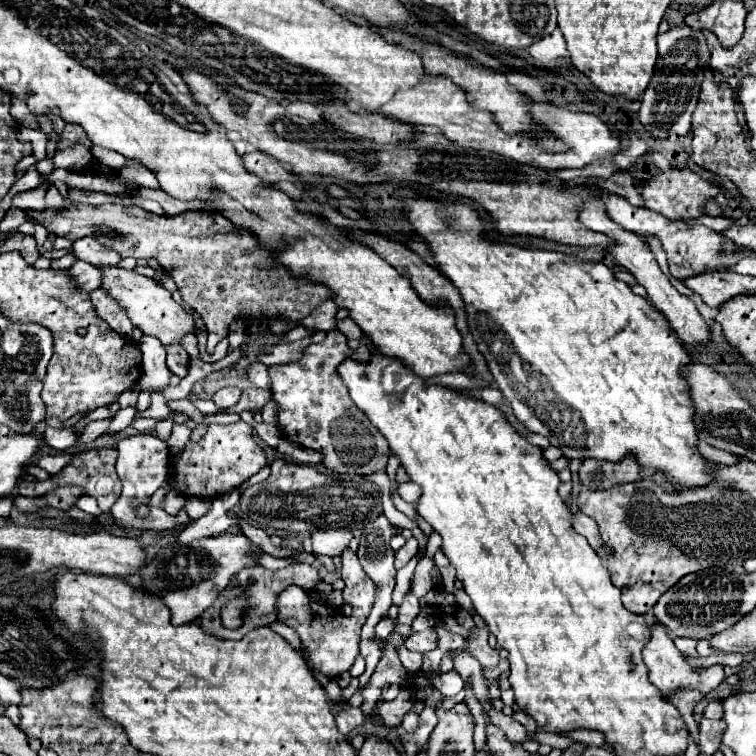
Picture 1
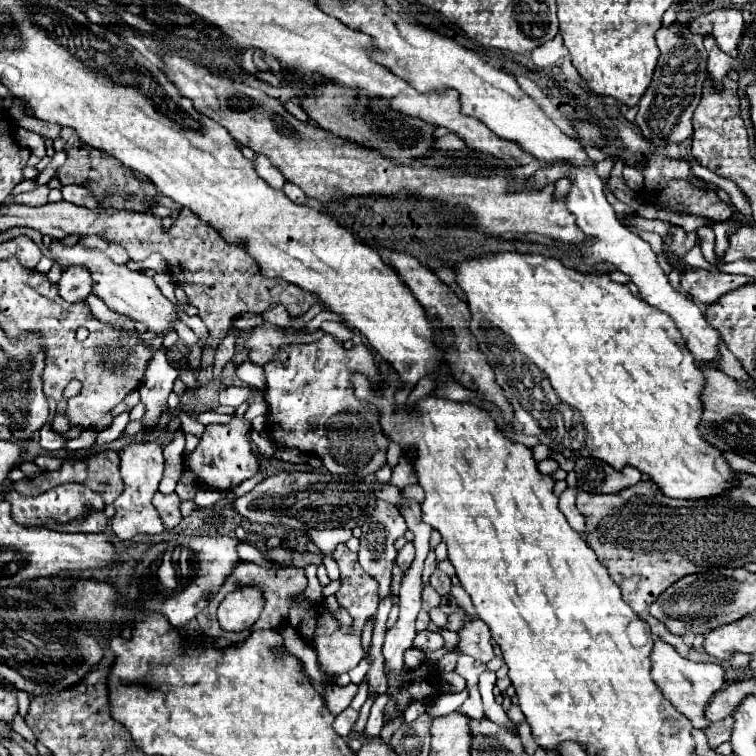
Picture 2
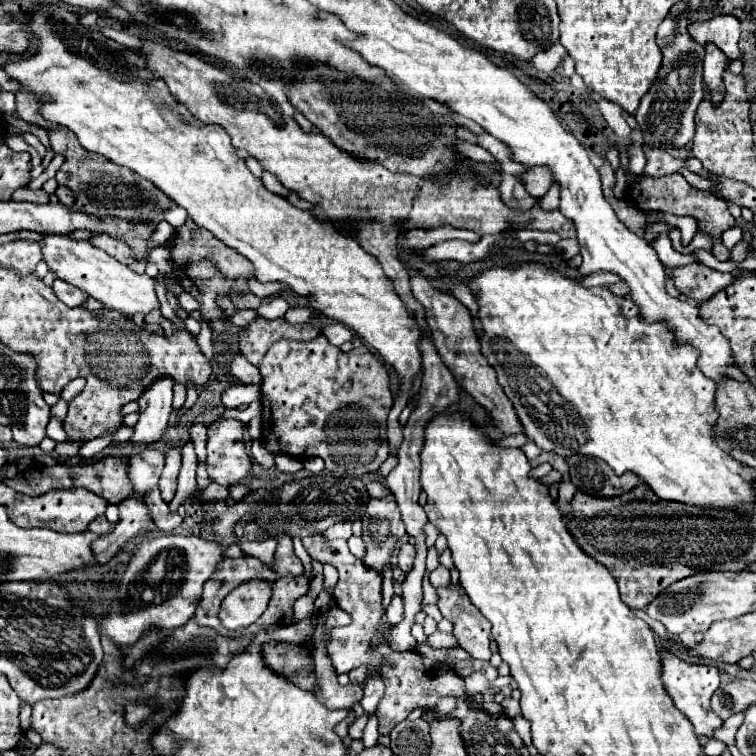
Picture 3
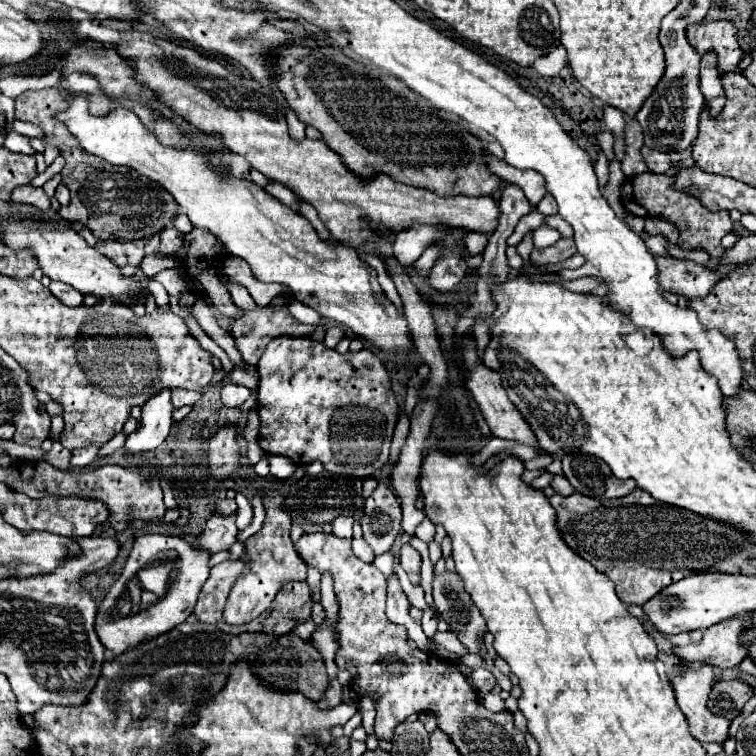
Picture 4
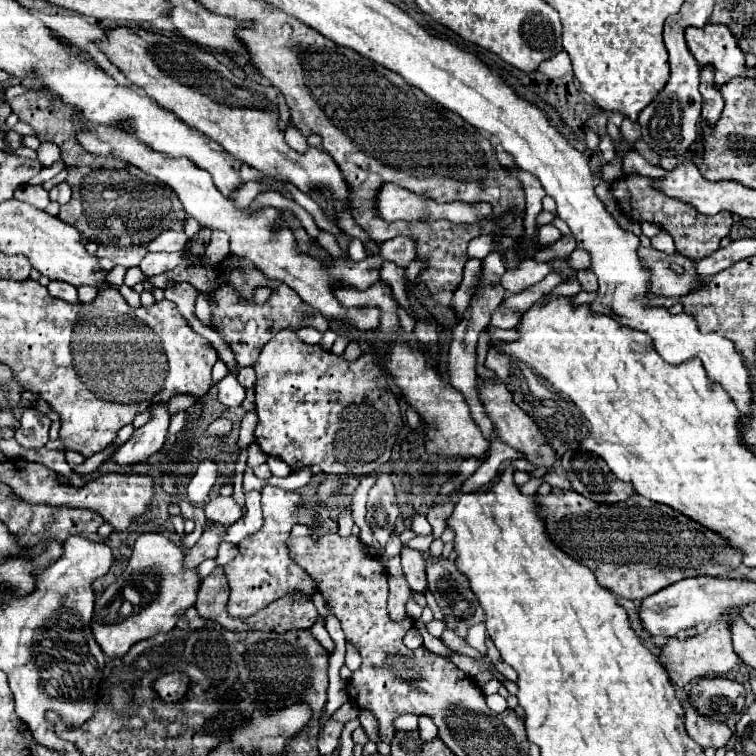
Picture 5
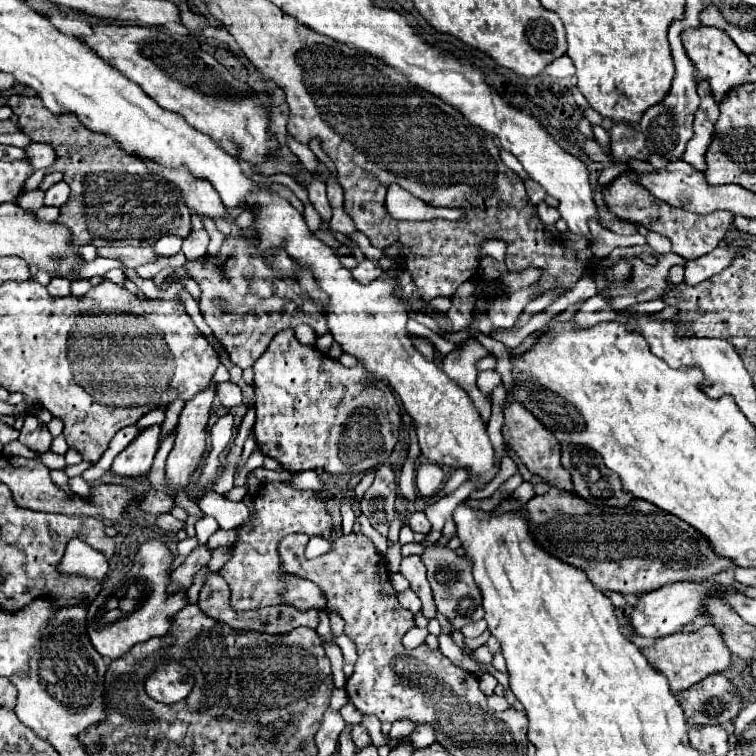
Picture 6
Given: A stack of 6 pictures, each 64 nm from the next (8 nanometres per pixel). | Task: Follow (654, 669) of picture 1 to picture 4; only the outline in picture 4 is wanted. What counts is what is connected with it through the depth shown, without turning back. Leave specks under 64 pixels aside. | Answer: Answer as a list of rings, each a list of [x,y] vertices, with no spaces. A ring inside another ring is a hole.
[[[676,662],[672,666],[672,674],[670,674],[670,684],[672,684],[672,690],[676,694],[676,702],[680,706],[680,710],[684,712],[688,724],[690,724],[690,732],[696,740],[700,740],[702,744],[708,744],[708,742],[724,742],[726,740],[726,734],[728,734],[728,726],[730,722],[718,714],[712,714],[708,710],[708,694],[712,692],[714,684],[716,684],[716,674],[714,674],[714,668],[708,666],[708,664],[701,664],[699,662],[690,663],[688,665],[682,664],[682,662]]]

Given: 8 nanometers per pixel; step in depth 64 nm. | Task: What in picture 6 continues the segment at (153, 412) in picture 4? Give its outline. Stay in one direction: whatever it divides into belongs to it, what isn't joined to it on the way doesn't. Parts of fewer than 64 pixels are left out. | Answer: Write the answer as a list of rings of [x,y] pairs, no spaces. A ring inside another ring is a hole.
[[[162,424],[148,426],[138,432],[138,436],[114,458],[112,472],[120,476],[140,476],[150,470],[152,458],[160,446]]]

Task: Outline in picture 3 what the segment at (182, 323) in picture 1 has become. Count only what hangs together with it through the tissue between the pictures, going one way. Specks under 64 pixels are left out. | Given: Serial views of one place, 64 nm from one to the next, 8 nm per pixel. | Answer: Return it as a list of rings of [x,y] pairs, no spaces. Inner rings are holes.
[[[56,234],[46,236],[46,240],[42,244],[42,256],[44,256],[48,268],[58,278],[82,288],[84,292],[88,292],[92,298],[100,300],[110,310],[116,310],[126,316],[134,316],[134,314],[146,316],[152,310],[160,308],[160,300],[158,300],[156,288],[154,288],[154,278],[132,272],[126,264],[116,262],[104,250],[94,248],[86,240],[74,242],[68,236],[56,236]]]

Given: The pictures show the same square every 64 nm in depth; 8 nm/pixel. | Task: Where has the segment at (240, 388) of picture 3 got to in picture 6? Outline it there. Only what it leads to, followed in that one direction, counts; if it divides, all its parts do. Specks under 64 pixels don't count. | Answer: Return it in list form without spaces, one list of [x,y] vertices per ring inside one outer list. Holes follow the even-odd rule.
[[[230,380],[216,386],[216,396],[220,398],[220,402],[222,402],[226,408],[236,408],[236,406],[240,406],[240,402],[242,402],[240,386],[236,386],[236,384],[230,382]]]

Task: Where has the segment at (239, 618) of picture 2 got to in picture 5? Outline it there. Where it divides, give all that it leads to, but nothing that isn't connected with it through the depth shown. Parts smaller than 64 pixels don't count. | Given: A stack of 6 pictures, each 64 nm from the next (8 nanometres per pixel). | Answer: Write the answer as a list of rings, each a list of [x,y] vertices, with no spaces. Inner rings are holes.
[[[266,486],[262,490],[262,510],[264,510],[264,526],[238,544],[238,556],[224,566],[228,584],[230,584],[230,600],[228,614],[232,618],[248,618],[260,610],[264,610],[270,602],[290,594],[294,590],[304,590],[304,594],[312,594],[314,581],[290,557],[286,540],[294,524],[314,526],[314,516],[300,508],[298,494],[286,492],[282,488]]]

